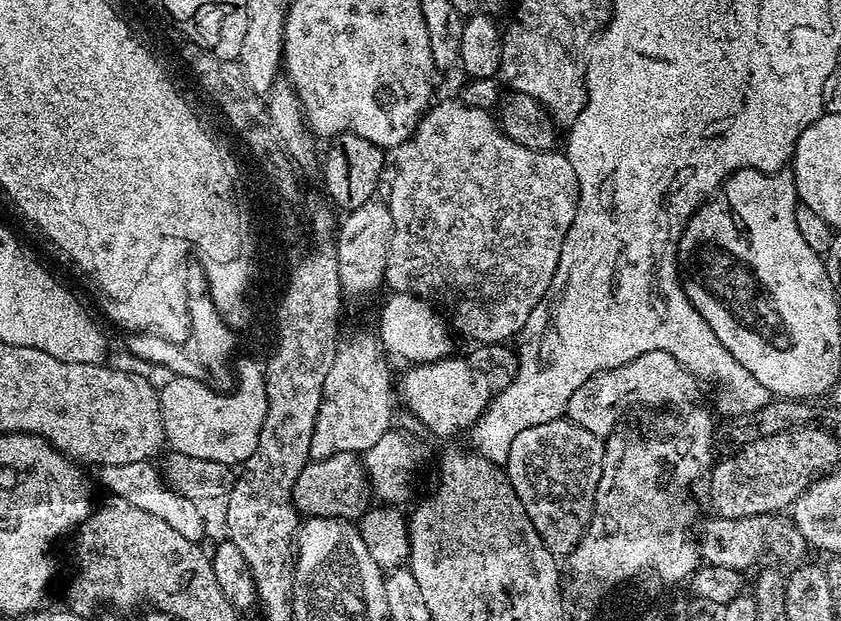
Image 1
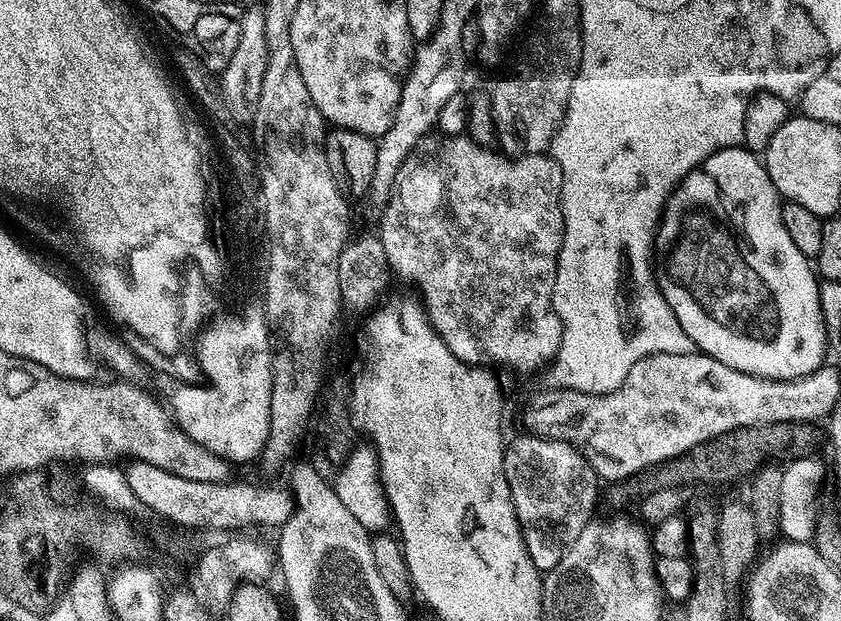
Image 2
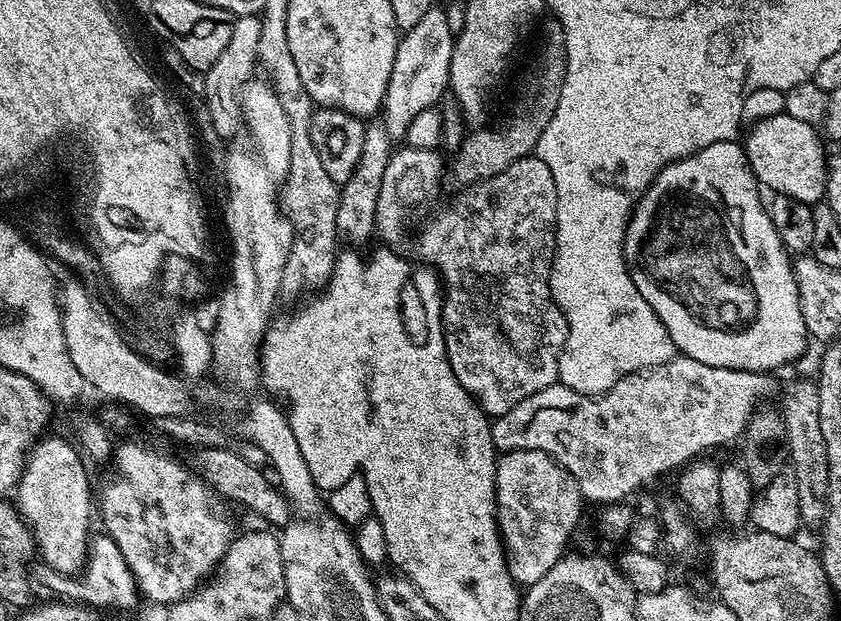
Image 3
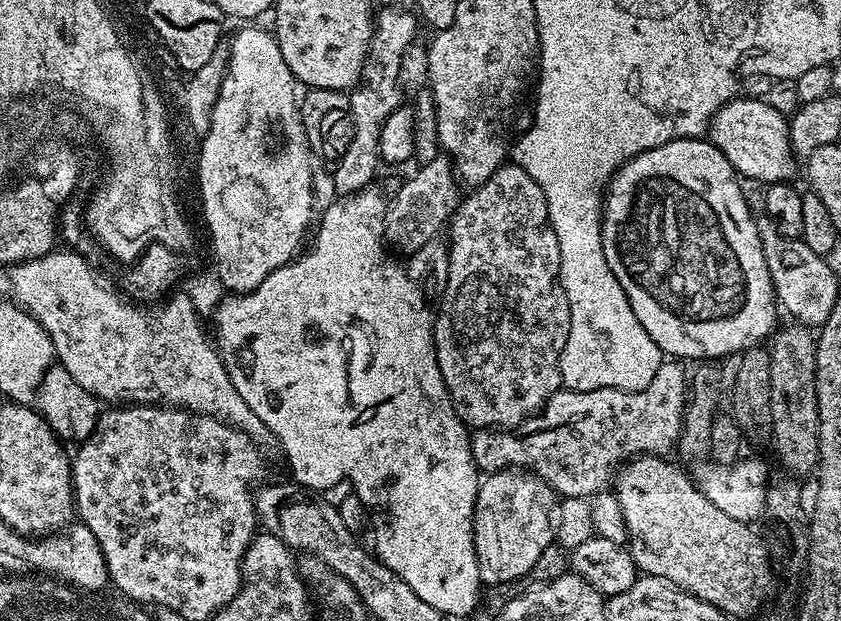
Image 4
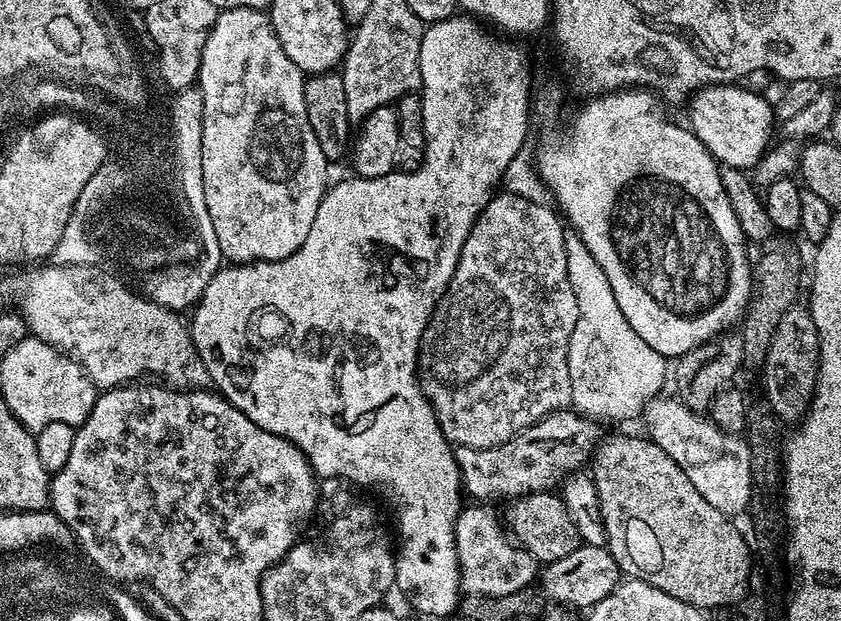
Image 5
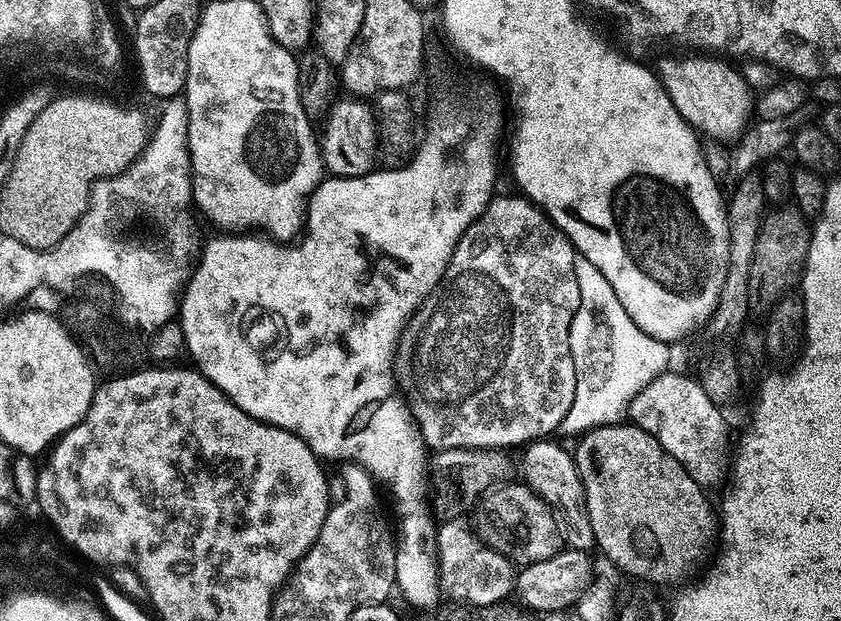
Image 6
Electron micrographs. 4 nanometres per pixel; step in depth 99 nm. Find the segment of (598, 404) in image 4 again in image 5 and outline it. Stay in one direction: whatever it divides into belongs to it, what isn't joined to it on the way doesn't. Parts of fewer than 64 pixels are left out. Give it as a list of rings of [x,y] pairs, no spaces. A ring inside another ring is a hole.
[[[561,410],[543,416],[514,439],[493,448],[457,447],[456,464],[460,468],[463,491],[476,499],[473,501],[496,502],[492,500],[500,500],[503,496],[517,498],[547,493],[555,489],[591,461],[601,439],[599,430],[592,423],[589,417],[581,416],[575,410]]]

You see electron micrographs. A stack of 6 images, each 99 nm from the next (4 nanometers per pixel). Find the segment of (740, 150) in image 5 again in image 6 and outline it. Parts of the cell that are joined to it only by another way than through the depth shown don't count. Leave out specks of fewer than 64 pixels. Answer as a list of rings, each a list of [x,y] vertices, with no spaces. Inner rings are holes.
[[[692,54],[689,60],[664,60],[660,64],[660,68],[658,67],[658,75],[664,85],[666,91],[668,91],[668,96],[674,102],[674,106],[678,110],[678,114],[682,119],[685,120],[689,126],[695,130],[697,133],[703,134],[709,140],[715,140],[719,142],[729,142],[728,140],[735,141],[737,137],[741,135],[749,127],[750,119],[748,120],[748,115],[751,117],[754,112],[754,96],[751,96],[748,93],[748,84],[746,81],[743,80],[742,77],[739,76],[738,73],[735,72],[734,69],[731,68],[731,63],[725,62],[723,59],[720,58],[707,58],[705,55],[702,54]]]

